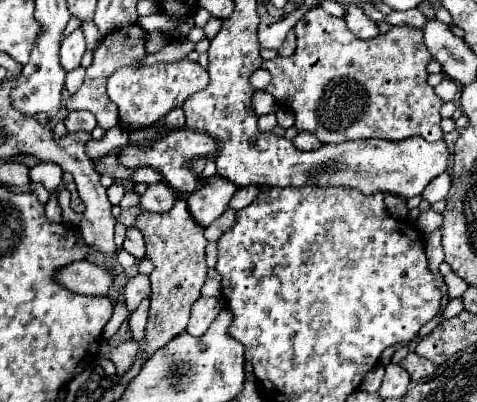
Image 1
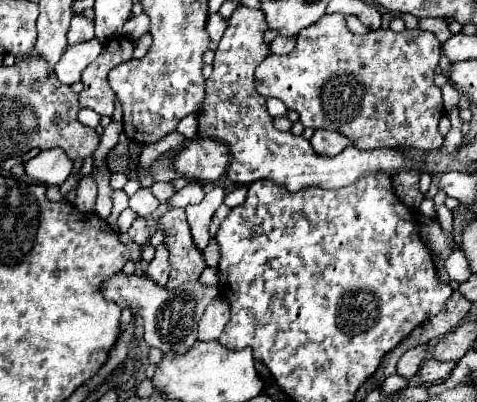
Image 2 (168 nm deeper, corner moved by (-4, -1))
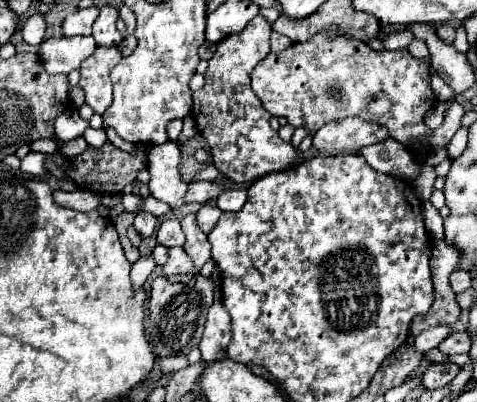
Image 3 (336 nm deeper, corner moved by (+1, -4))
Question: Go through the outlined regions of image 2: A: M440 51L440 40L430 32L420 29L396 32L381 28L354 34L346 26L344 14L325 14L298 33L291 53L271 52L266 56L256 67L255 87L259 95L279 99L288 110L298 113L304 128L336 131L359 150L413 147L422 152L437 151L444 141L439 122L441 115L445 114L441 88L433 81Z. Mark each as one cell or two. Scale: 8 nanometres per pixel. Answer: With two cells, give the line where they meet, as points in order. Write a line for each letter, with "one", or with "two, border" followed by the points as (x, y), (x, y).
A: one

